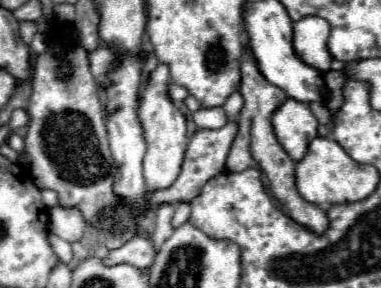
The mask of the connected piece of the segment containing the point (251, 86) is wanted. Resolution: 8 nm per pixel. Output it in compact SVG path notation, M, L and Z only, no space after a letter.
M249 47L245 49L245 55L241 57L241 87L239 87L239 93L243 95L245 105L243 105L239 119L237 119L239 131L237 131L237 137L235 137L231 151L229 151L229 157L227 157L227 169L229 171L245 171L249 167L259 169L261 179L263 179L269 195L273 197L273 201L279 205L279 209L285 215L289 215L291 219L295 219L297 223L301 223L301 225L305 223L307 229L311 229L315 233L323 233L329 225L327 213L319 205L313 205L299 195L299 191L295 187L295 161L285 153L285 149L279 145L279 141L273 133L271 115L277 109L277 105L281 105L281 101L287 99L287 95L285 95L283 89L271 85L261 75Z

